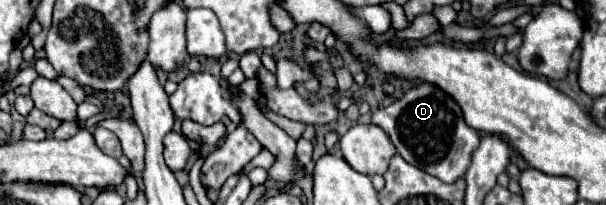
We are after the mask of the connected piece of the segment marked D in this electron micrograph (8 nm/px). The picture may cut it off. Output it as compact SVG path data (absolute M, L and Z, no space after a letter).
M418 83L388 107L374 111L372 123L388 133L406 163L420 167L444 183L454 183L466 173L472 151L480 143L480 133L466 125L460 105L432 83Z

